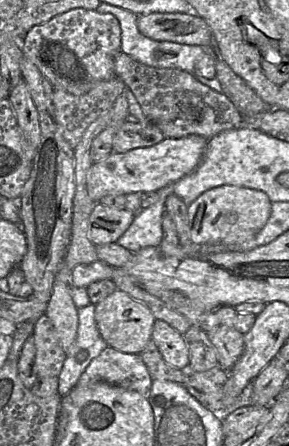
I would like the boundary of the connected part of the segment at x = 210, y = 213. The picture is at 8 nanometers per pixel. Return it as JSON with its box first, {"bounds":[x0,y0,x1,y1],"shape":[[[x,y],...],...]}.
{"bounds":[188,185,272,243],"shape":[[[223,185],[202,193],[188,205],[188,226],[192,243],[242,243],[255,236],[271,213],[272,202],[266,193],[247,187]]]}

